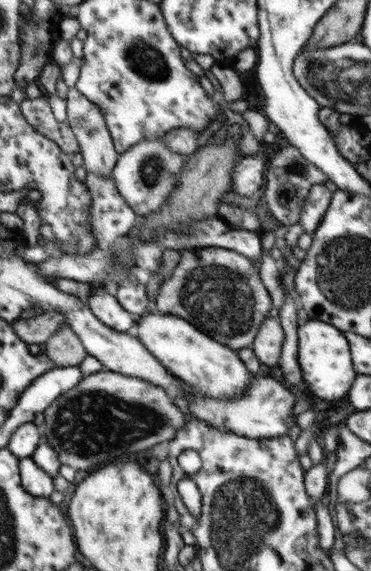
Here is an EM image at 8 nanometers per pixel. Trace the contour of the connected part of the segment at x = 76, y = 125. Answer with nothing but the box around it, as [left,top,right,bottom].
[65,87,119,178]

